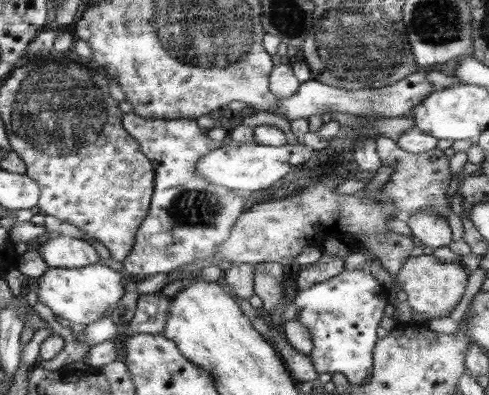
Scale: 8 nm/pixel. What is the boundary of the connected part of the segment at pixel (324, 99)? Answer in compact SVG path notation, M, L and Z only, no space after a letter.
M418 71L410 78L406 80L400 80L400 82L394 82L388 86L368 89L364 88L359 91L346 90L344 88L336 88L335 86L328 86L322 84L317 80L308 80L308 82L301 83L299 89L288 98L279 98L279 113L282 113L282 118L286 118L290 121L300 118L309 118L314 114L326 114L326 112L344 112L344 114L350 114L350 116L364 116L365 114L375 114L375 116L384 116L388 118L406 117L413 108L416 108L427 96L430 96L434 92L434 86L428 81L426 71Z

